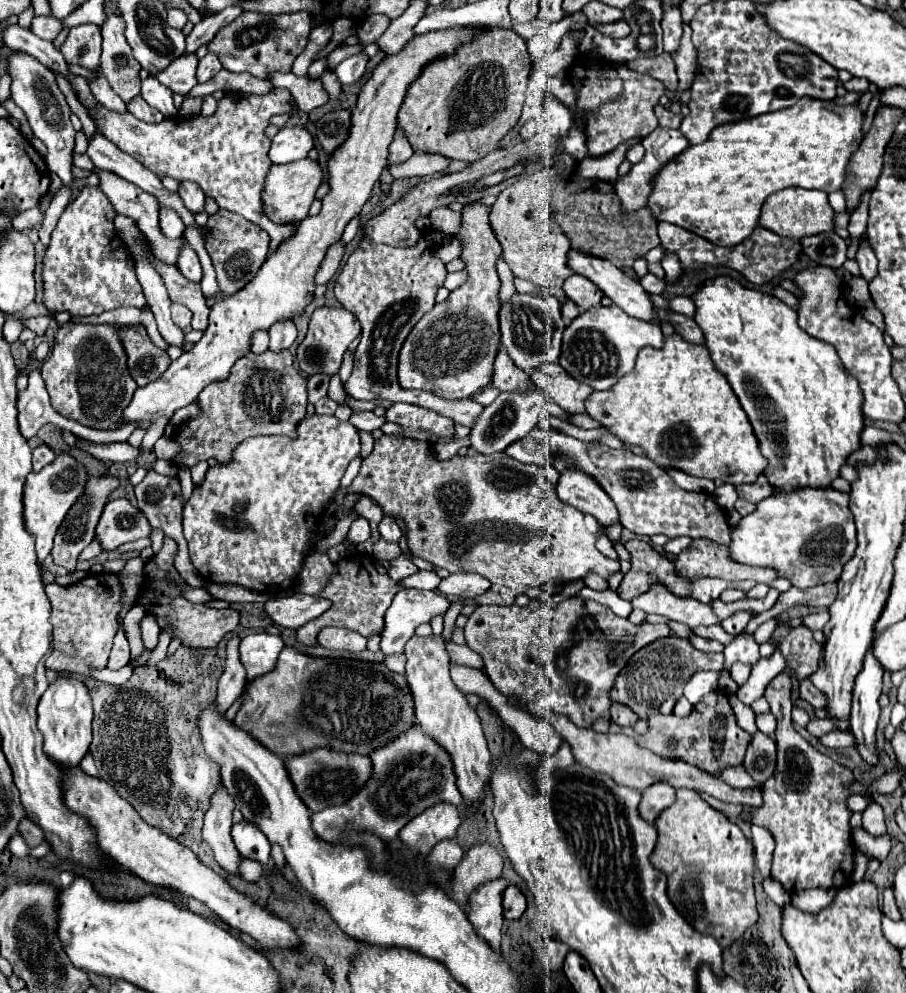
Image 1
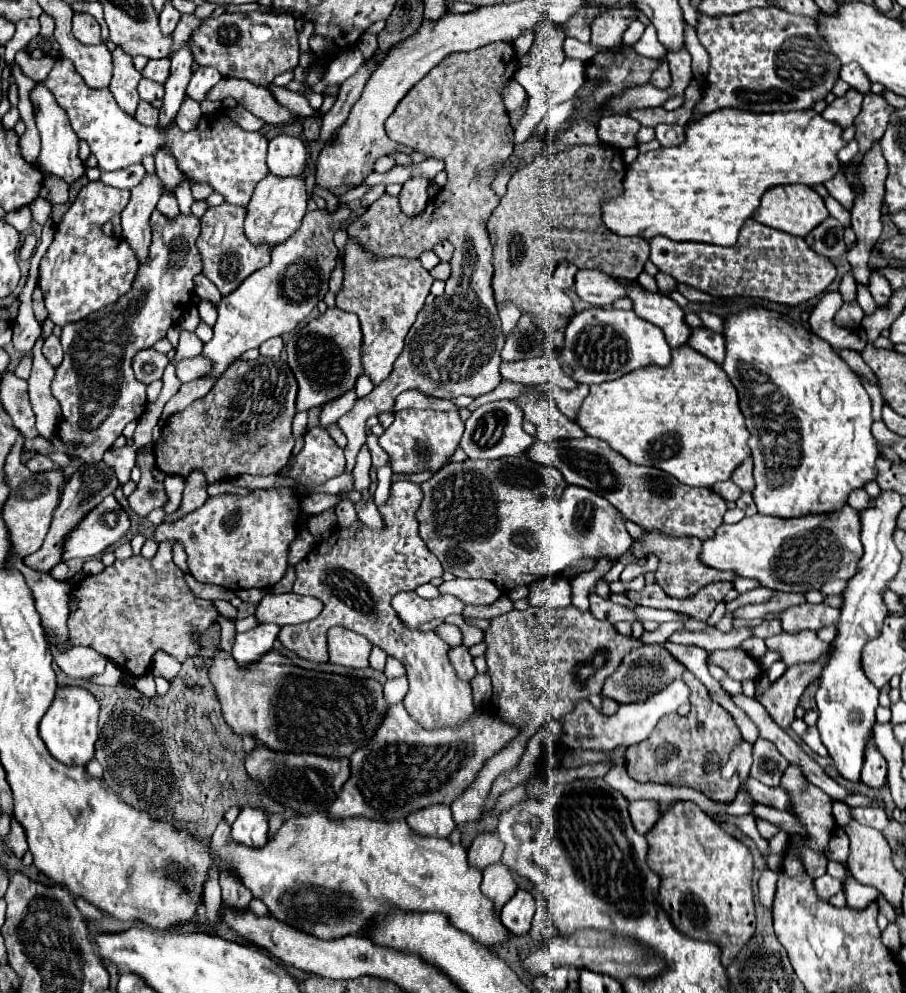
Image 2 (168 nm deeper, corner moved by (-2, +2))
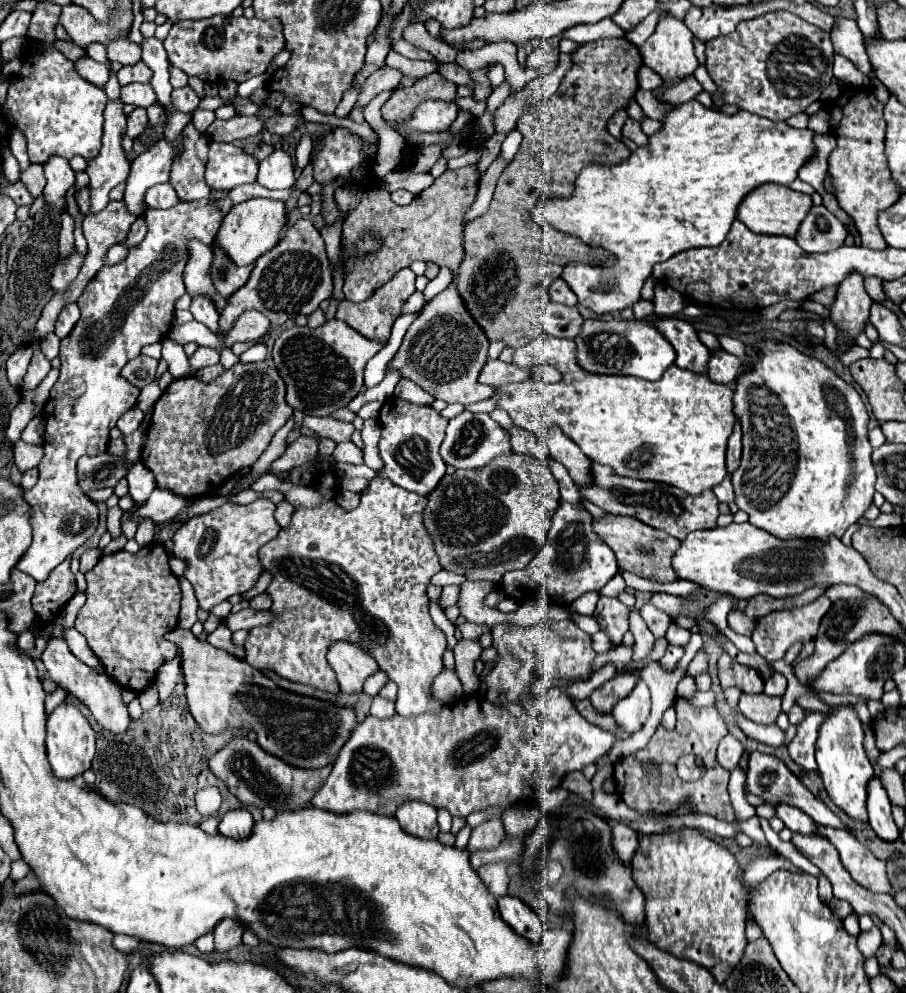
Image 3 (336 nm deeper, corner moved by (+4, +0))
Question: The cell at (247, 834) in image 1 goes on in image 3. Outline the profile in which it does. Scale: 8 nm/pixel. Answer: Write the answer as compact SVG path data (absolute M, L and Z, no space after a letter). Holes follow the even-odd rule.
M246 809L228 811L220 821L220 833L232 839L248 839L254 829L254 819Z

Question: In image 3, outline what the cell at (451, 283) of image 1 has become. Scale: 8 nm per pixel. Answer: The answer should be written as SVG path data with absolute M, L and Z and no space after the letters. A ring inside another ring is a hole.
M416 291L416 293L408 299L408 303L404 305L404 313L418 311L418 309L422 309L422 305L424 305L424 293L422 293L422 291Z

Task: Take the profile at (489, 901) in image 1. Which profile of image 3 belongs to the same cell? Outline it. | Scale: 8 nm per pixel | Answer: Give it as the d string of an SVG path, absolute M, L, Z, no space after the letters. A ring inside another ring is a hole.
M488 863L488 865L478 869L478 875L480 875L480 879L484 881L484 885L490 889L490 893L494 897L506 895L508 873L506 873L506 865L504 863Z

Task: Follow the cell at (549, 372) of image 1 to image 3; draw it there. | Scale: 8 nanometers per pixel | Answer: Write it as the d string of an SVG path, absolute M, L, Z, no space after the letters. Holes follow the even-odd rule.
M500 359L496 361L488 361L488 365L484 365L484 371L480 373L480 383L486 383L490 387L500 387L506 383L522 383L532 375L530 369L520 369L518 365L512 363L504 363Z

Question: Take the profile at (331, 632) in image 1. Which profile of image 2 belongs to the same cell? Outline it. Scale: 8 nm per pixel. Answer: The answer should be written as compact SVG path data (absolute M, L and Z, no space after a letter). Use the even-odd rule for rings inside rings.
M332 627L328 631L328 649L330 663L350 669L366 669L372 645L366 641L366 637L346 627Z

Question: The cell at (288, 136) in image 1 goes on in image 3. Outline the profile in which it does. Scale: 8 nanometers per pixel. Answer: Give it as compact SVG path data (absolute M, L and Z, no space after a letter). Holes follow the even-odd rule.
M278 149L260 163L258 183L266 189L290 189L296 183L292 157Z

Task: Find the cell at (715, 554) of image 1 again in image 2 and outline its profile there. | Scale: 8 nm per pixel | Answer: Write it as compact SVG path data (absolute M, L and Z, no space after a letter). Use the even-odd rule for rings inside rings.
M644 531L642 539L632 539L632 553L634 559L646 559L648 555L656 555L658 557L658 569L654 571L656 583L670 595L670 597L690 597L694 595L698 589L702 589L708 583L716 583L716 581L730 581L732 577L736 577L734 573L726 573L726 571L718 571L712 567L706 567L700 563L698 553L700 553L702 541L696 537L670 537L664 535L660 531Z

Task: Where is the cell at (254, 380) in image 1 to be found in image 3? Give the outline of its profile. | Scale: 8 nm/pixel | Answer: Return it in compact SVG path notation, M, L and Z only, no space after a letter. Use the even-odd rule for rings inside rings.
M266 361L248 365L236 363L212 383L202 383L196 377L176 379L154 405L152 425L148 427L148 437L142 449L142 463L154 473L158 487L172 489L186 499L212 495L228 481L228 477L234 477L244 467L252 467L268 449L274 433L292 415L284 395L286 385L278 375L278 369L270 367Z

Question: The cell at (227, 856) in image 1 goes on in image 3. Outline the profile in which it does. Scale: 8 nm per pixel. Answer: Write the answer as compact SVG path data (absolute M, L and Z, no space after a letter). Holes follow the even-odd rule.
M226 917L214 927L214 941L216 941L216 951L228 951L236 945L240 945L244 927L240 925L238 919Z

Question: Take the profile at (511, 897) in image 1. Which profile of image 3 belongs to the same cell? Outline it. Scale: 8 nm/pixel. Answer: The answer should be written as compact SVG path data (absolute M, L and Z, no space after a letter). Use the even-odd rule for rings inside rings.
M504 895L498 899L498 911L506 925L510 925L518 935L526 937L530 943L540 943L542 939L542 927L536 917L536 913L524 905L518 897Z

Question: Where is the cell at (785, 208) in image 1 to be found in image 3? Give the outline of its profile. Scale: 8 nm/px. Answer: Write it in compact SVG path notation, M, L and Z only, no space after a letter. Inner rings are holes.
M800 179L792 181L788 187L774 185L774 183L760 185L760 187L756 187L756 191L748 193L748 197L744 197L744 203L740 203L738 221L742 221L754 233L796 237L796 231L800 229L800 223L804 221L804 217L812 209L810 195L814 195L814 193L816 193L816 189L812 185L800 181ZM792 189L796 189L796 191L792 191ZM798 191L802 191L802 193L798 193ZM804 193L808 193L808 195L804 195Z

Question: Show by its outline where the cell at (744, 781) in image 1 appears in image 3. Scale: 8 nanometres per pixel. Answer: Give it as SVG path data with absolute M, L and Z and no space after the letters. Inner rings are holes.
M786 803L776 805L776 815L780 819L784 819L784 825L790 831L800 831L800 833L816 833L816 823L812 819L808 819L808 815L804 815L800 809L790 807Z

